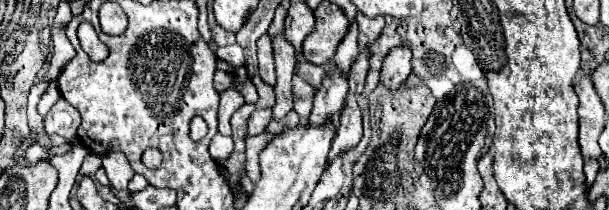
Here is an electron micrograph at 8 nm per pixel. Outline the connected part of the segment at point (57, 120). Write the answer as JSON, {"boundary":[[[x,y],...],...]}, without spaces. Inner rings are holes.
{"boundary":[[[60,98],[52,110],[44,116],[46,120],[46,132],[48,134],[60,134],[66,140],[76,138],[76,130],[80,126],[80,112],[68,104],[64,98]]]}

